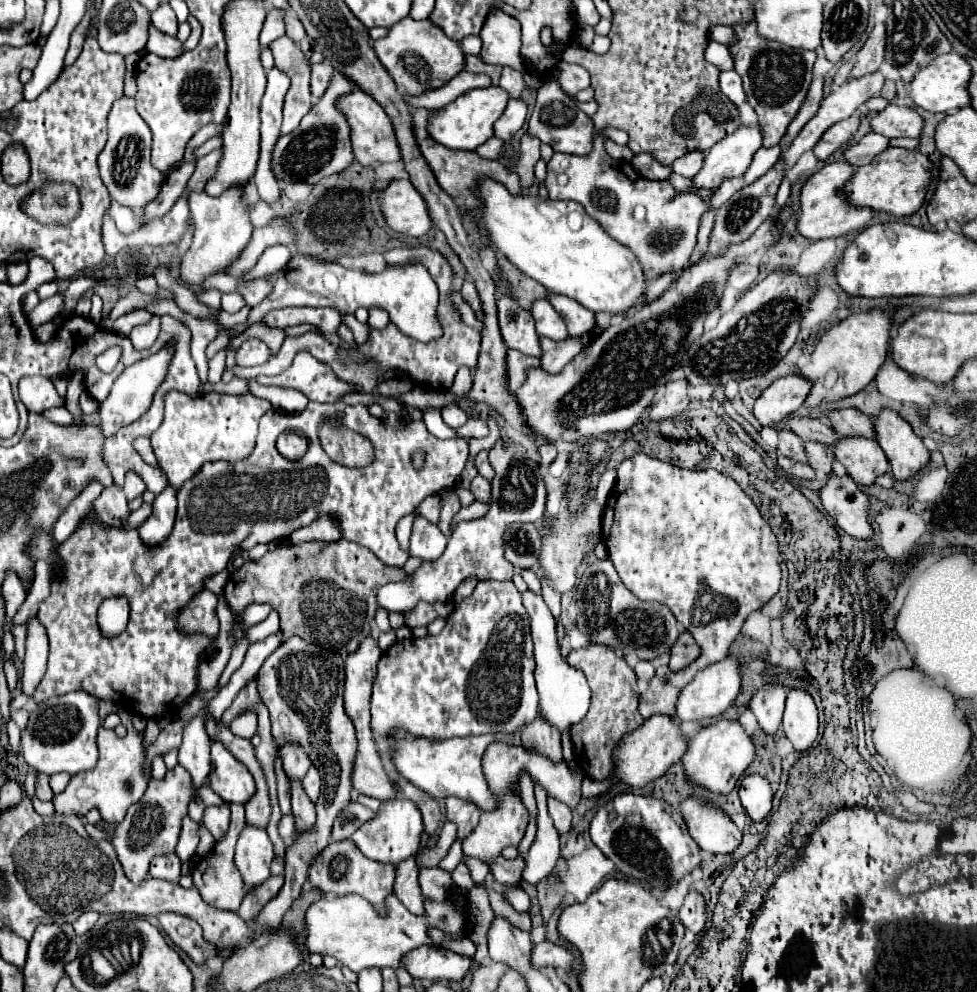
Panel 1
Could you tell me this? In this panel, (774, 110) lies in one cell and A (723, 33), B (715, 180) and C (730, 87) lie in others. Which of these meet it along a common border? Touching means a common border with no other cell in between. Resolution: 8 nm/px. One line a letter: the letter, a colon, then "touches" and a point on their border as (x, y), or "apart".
A: touches (735, 35)
B: touches (762, 132)
C: touches (742, 84)

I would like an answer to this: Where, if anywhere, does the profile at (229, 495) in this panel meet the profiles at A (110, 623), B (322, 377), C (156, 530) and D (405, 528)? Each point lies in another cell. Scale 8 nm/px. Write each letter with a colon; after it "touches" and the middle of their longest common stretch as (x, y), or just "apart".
A: touches (128, 619)
B: touches (324, 402)
C: touches (171, 530)
D: touches (396, 535)

